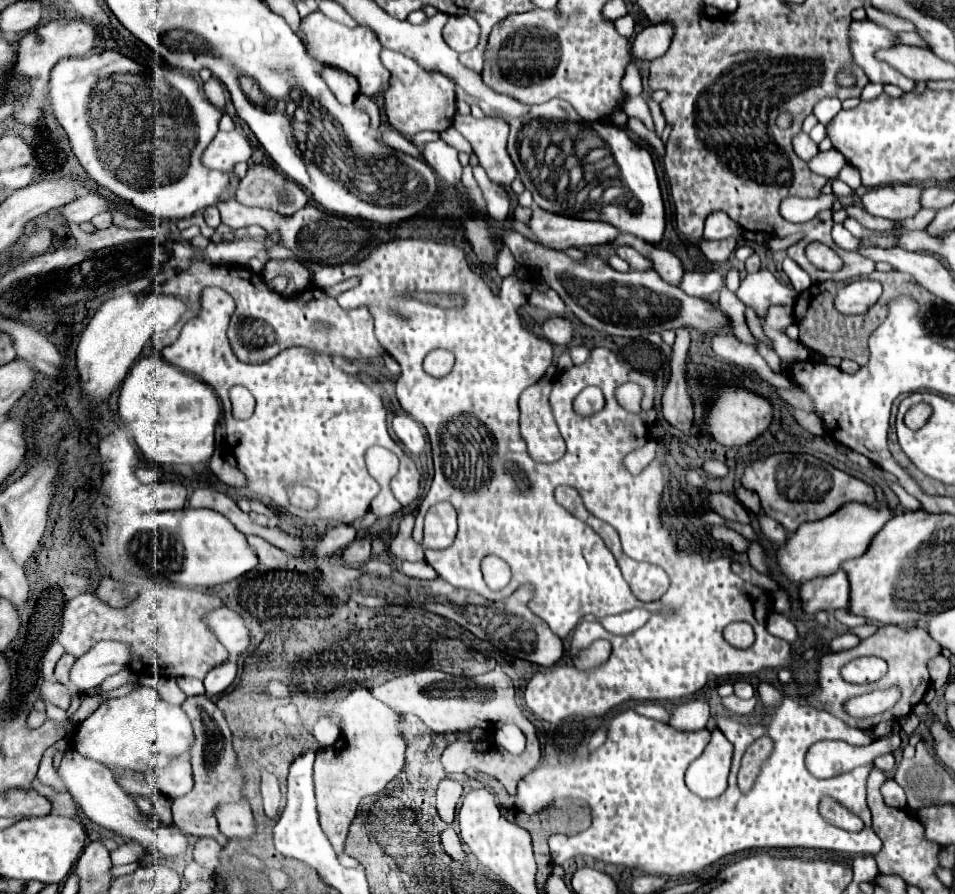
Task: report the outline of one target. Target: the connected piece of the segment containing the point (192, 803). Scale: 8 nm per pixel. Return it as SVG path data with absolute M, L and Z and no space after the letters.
M191 696L181 706L187 714L187 718L193 724L195 742L189 748L191 766L193 766L193 780L195 786L191 792L183 796L183 800L175 800L173 804L173 824L191 836L213 836L221 846L227 844L225 836L219 836L217 832L217 820L213 816L213 808L221 802L239 802L241 798L241 786L245 782L243 770L237 766L237 756L233 752L233 735L228 728L223 713L213 700L207 696Z

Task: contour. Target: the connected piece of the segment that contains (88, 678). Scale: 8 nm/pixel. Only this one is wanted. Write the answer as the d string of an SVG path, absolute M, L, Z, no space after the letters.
M99 642L87 654L77 658L71 668L69 682L81 692L99 688L101 682L123 670L129 662L129 648L119 642Z

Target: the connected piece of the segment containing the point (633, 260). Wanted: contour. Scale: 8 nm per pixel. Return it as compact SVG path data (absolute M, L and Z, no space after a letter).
M623 246L617 250L617 256L621 256L623 260L629 262L631 270L639 270L639 272L645 272L645 270L651 270L653 268L653 262L647 260L643 254L639 254L635 248L629 248L629 246Z

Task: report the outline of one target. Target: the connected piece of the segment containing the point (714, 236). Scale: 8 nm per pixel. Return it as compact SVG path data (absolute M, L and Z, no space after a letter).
M717 210L707 216L703 236L707 240L723 240L723 238L729 238L729 236L741 234L741 232L743 232L743 228L737 222L733 222L725 212Z

